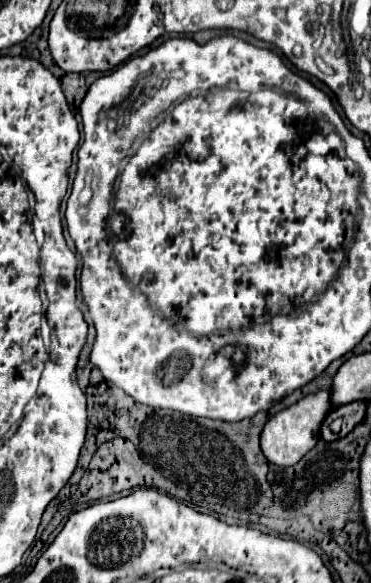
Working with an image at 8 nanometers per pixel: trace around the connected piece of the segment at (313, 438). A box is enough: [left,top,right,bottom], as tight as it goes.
[261,390,333,466]

